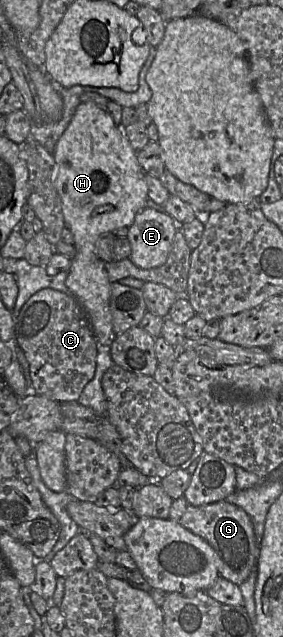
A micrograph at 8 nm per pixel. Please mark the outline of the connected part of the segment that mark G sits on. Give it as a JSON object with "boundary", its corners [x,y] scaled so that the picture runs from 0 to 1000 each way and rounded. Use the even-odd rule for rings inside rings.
{"boundary":[[[647,779],[611,785],[597,815],[721,846],[756,862],[774,903],[795,909],[845,920],[898,895],[908,896],[919,859],[905,849],[890,816],[855,797],[802,785],[682,794]]]}

